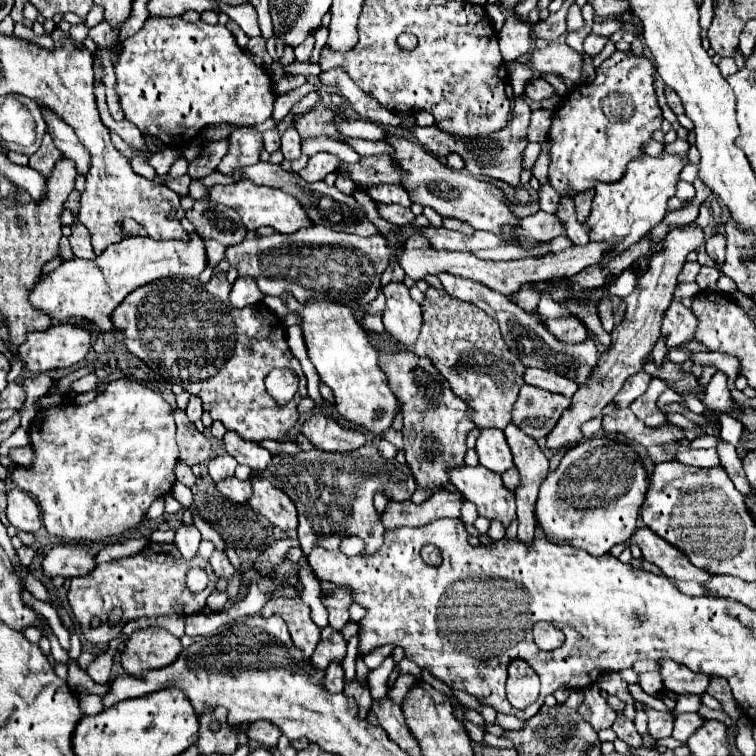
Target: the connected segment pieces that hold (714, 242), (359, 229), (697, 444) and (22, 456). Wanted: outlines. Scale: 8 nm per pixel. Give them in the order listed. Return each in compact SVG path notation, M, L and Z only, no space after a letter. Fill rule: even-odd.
M714 233L708 241L706 241L706 253L718 263L724 263L724 249L726 249L726 239L720 233Z
M258 161L256 165L240 167L238 171L234 171L234 175L240 175L240 177L244 177L244 179L256 183L256 185L268 185L268 187L274 187L274 189L282 189L284 193L292 195L294 199L300 201L300 205L304 207L306 215L316 225L324 225L324 227L334 229L334 231L354 233L354 235L362 235L362 237L376 235L376 227L366 219L364 211L358 207L358 203L354 201L354 197L340 193L336 187L328 187L324 181L308 183L298 173L286 171L286 169L282 169L282 165L276 165L276 163L270 163L270 161Z
M698 433L696 435L696 439L692 439L690 441L690 447L692 449L708 449L716 447L716 439L714 439L714 435L710 435L710 433Z
M30 445L28 447L18 447L18 449L10 449L10 459L16 465L30 467L32 465L32 459L34 459L34 449Z

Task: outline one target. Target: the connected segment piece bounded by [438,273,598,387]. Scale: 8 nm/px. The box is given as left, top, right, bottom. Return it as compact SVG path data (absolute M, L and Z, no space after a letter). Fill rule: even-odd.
M440 273L438 277L440 277L446 293L450 293L456 299L462 299L462 301L478 305L492 319L498 321L506 345L510 347L512 353L516 353L516 357L522 361L524 367L532 367L532 361L540 361L538 367L552 369L552 371L564 375L564 377L572 379L578 387L584 387L586 381L592 377L592 371L594 371L594 367L598 363L598 351L596 351L594 341L586 339L586 341L576 343L576 345L560 343L558 339L554 339L554 335L550 335L546 325L536 319L536 315L526 313L516 303L512 303L506 295L500 295L500 293L484 287L482 283L476 283L476 281L470 281L470 279L462 279L462 277L454 277L450 273Z

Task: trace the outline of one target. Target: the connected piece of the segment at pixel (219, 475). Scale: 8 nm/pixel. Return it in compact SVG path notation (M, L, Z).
M218 455L218 457L214 457L212 461L210 461L210 465L208 465L208 473L210 473L210 477L212 477L212 481L214 483L220 483L220 481L224 481L224 479L228 479L228 477L232 477L234 475L234 469L236 469L236 459L232 457L232 455Z

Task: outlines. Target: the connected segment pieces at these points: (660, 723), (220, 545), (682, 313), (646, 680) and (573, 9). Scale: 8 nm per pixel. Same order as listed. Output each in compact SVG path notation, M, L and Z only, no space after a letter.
M644 707L644 713L648 715L648 733L654 739L666 739L672 735L672 727L674 727L672 713L656 711L652 707Z
M193 515L193 521L194 526L200 531L203 540L211 541L217 550L225 552L225 543L214 527L210 527L206 521L200 519L197 515Z
M672 301L670 307L664 311L660 331L666 341L666 347L672 349L684 341L690 341L690 335L694 335L694 323L696 321L694 315L690 315L690 309L678 301Z
M652 671L652 673L640 673L638 675L638 683L640 687L648 693L648 695L654 695L662 689L662 677L658 675L658 671Z
M576 3L570 5L568 15L566 15L566 23L568 23L568 31L578 31L584 27L584 17L582 17L582 11Z

